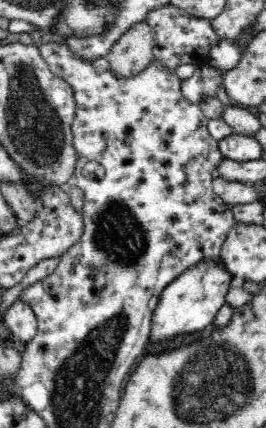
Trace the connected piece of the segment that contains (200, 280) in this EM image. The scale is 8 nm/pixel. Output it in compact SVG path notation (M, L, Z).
M204 258L188 270L178 275L168 286L164 287L158 306L152 315L151 340L156 344L166 342L174 336L204 330L210 322L214 322L216 313L226 305L226 294L232 284L236 283L233 274L218 258Z

